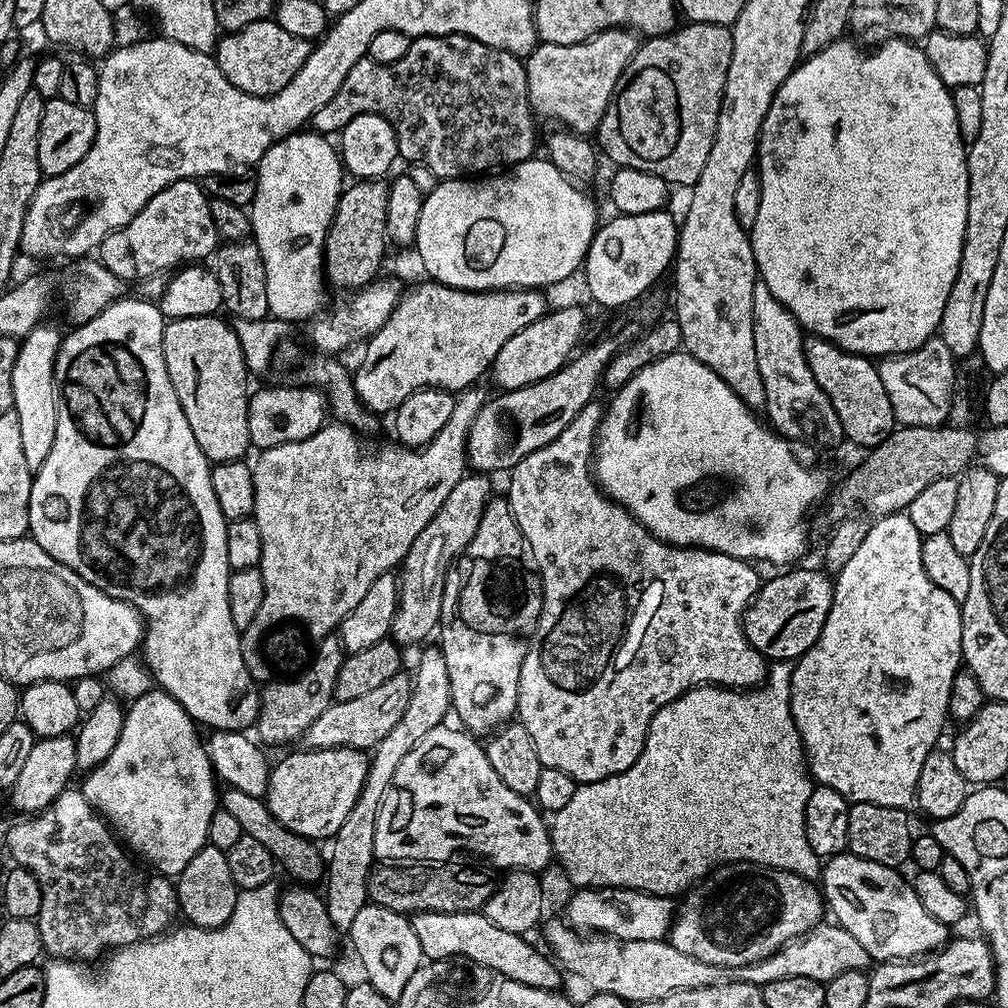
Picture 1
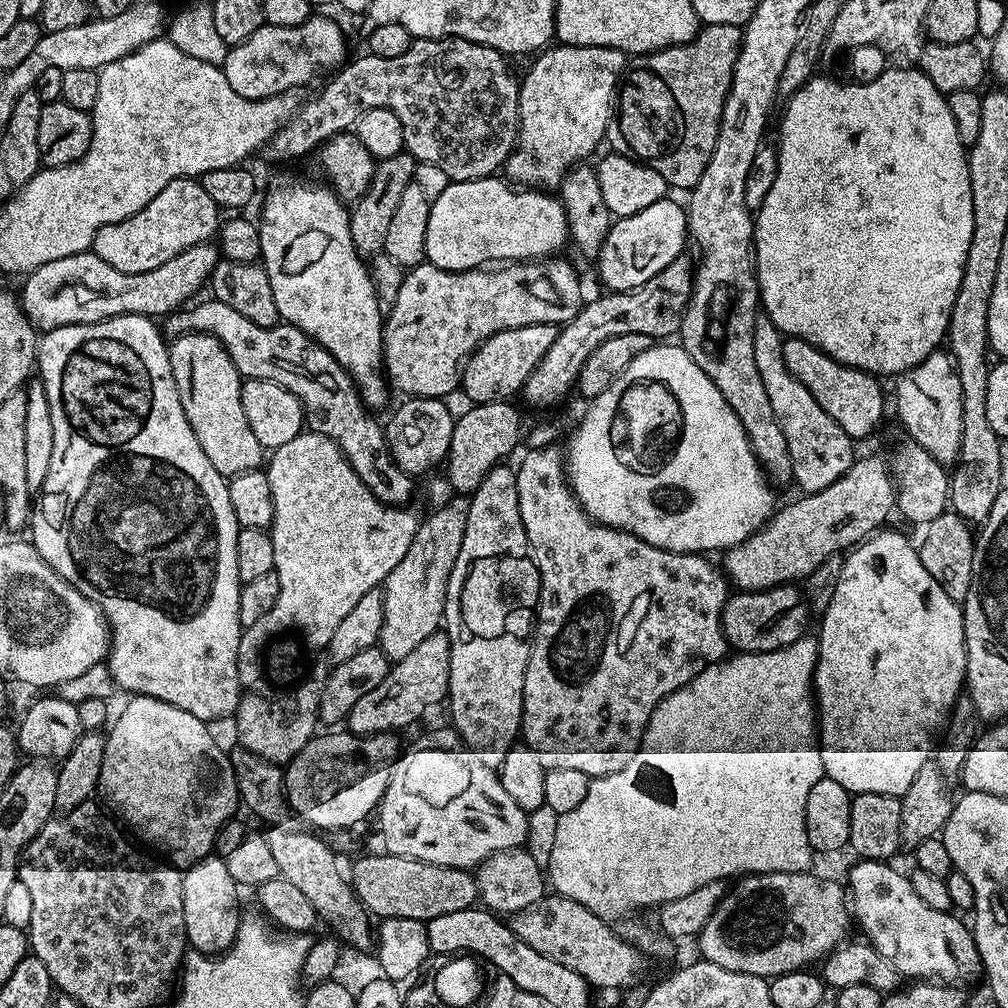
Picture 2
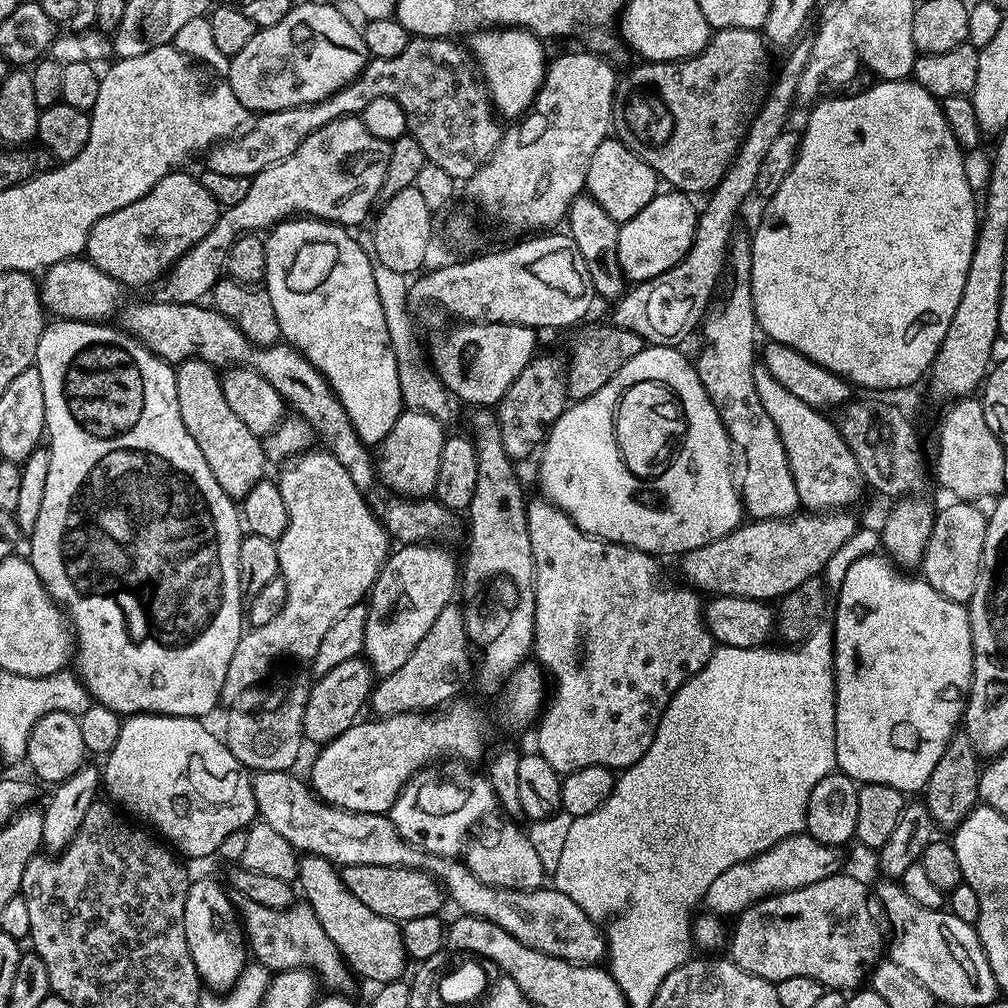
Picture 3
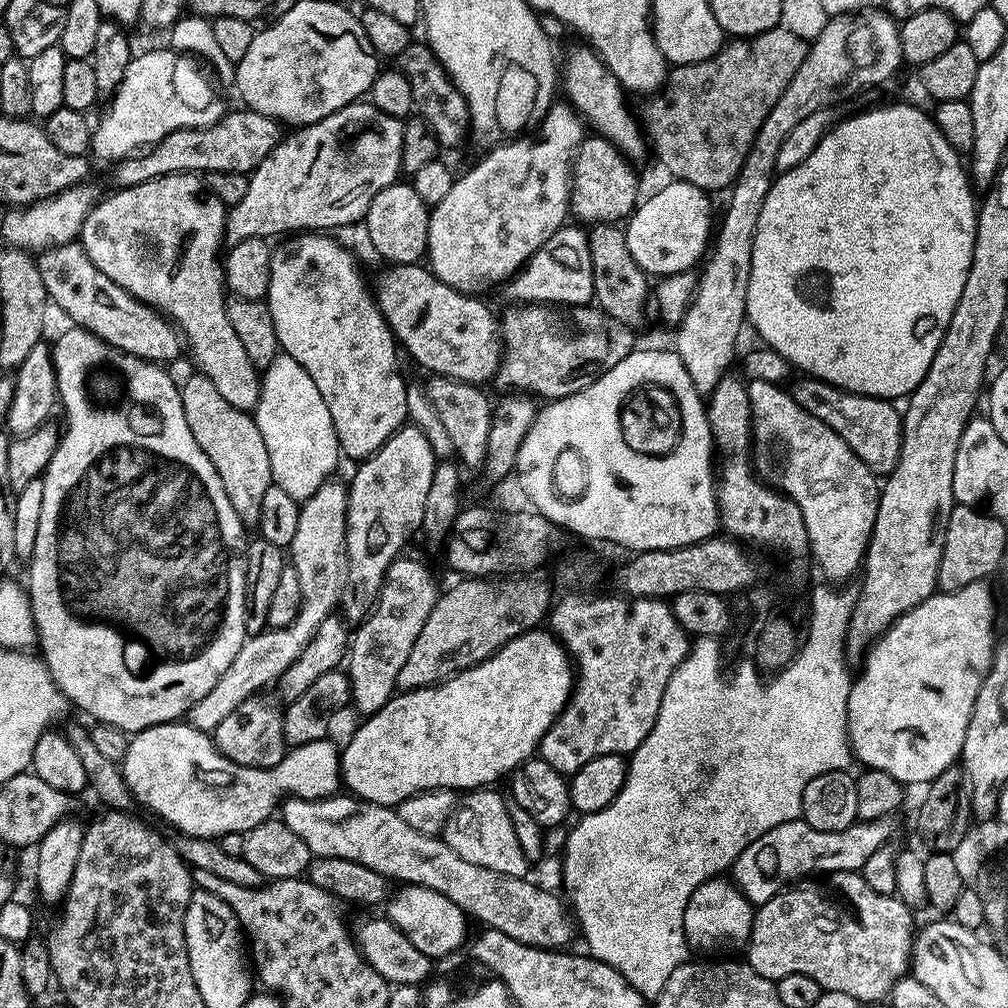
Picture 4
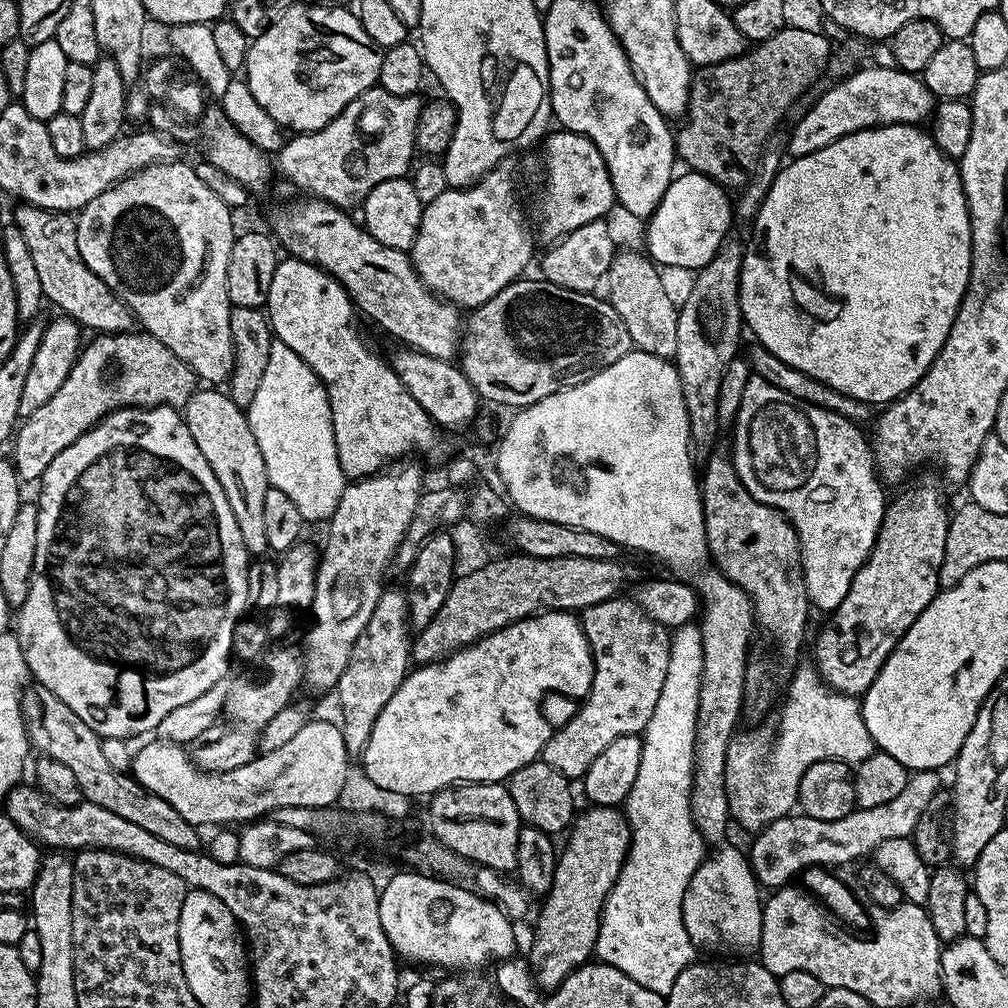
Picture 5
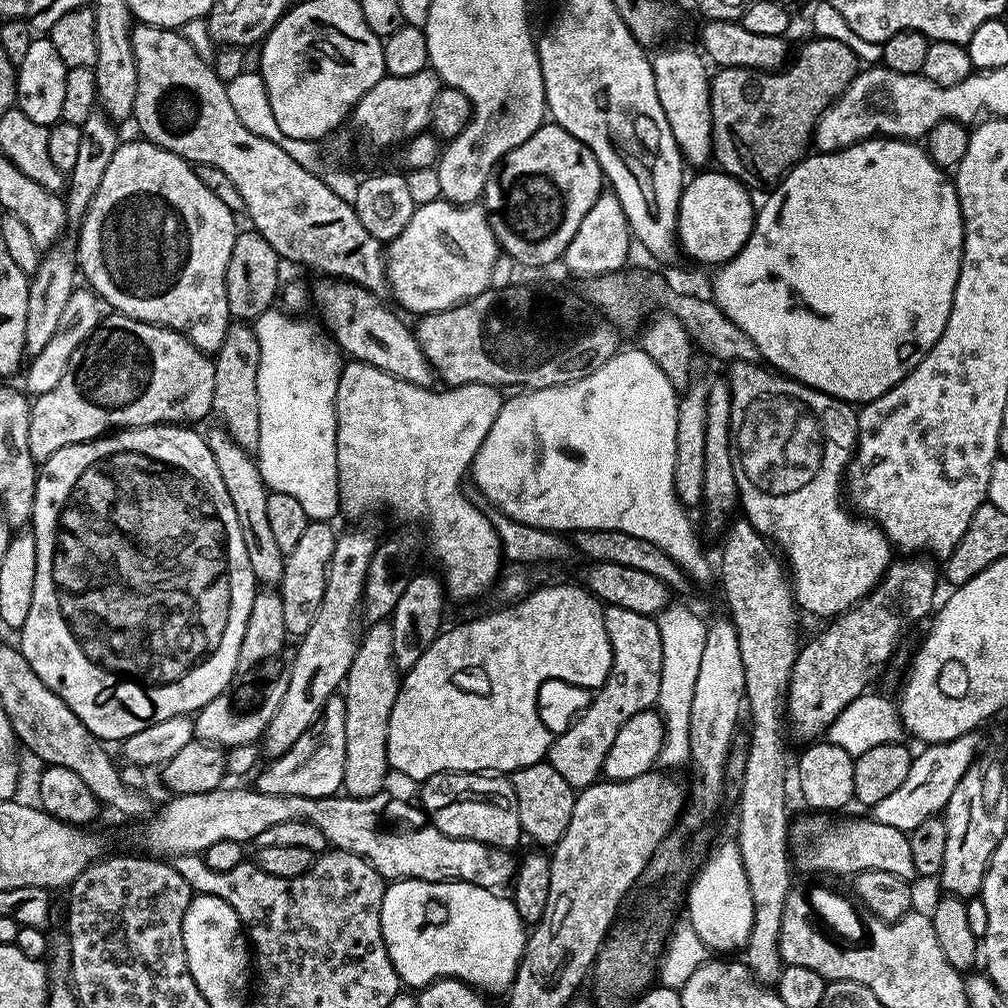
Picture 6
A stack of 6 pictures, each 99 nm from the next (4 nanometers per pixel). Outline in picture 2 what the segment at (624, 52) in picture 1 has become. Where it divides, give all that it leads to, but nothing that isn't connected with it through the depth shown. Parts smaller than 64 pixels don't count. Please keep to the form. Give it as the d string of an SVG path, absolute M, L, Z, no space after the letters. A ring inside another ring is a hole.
M549 46L536 58L520 80L520 135L516 138L516 148L504 163L503 171L509 181L525 188L556 190L564 175L589 159L588 155L603 142L608 123L611 120L613 123L614 97L626 68L626 56L616 48Z

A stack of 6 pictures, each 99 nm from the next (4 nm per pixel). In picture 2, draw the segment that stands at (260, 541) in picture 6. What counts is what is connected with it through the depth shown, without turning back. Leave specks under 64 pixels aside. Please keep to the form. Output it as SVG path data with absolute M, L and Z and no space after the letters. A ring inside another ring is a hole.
M187 332L168 344L168 357L186 422L190 422L190 430L198 438L198 446L210 458L210 466L225 478L257 471L265 459L266 449L254 438L250 422L246 422L242 410L242 377L234 362L230 362L222 342L210 334Z

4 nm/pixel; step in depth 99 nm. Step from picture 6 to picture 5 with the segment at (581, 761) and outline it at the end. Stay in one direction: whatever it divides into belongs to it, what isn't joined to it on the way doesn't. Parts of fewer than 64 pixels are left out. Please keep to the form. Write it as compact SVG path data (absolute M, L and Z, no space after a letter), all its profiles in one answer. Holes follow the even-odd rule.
M628 598L607 600L582 612L584 633L596 662L594 682L570 722L553 731L542 753L542 759L569 782L583 778L590 770L590 762L610 742L643 733L650 718L654 718L654 706L658 706L658 694L662 694L662 682L666 682L672 646L669 629L654 622L639 604L624 599Z

